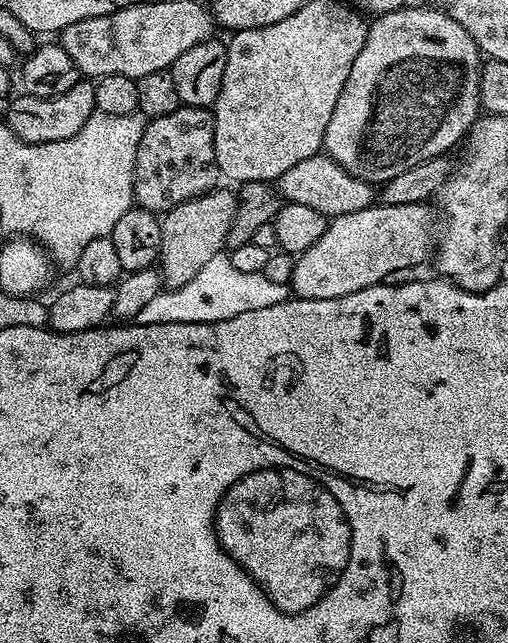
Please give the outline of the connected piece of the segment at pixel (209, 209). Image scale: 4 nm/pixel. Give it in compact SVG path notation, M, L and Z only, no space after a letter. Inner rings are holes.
M217 186L211 192L202 194L190 202L182 202L163 213L160 229L162 246L158 271L164 288L186 286L210 258L221 255L228 242L228 231L234 222L238 196L235 191L227 192L223 186Z

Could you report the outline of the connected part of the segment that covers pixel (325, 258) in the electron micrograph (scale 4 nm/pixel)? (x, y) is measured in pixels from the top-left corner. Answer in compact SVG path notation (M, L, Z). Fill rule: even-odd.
M373 202L368 208L331 217L326 234L322 234L310 250L295 257L291 291L301 300L342 298L385 283L394 270L420 266L434 252L432 216L428 207L427 203L398 206Z

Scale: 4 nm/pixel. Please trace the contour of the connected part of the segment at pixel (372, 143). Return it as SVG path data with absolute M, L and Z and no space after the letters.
M405 6L390 14L375 17L368 24L366 42L350 66L350 78L338 94L338 106L326 126L323 151L342 170L362 178L373 186L383 185L410 166L424 164L430 158L451 153L456 143L467 137L482 112L480 103L480 47L448 16L436 8Z

